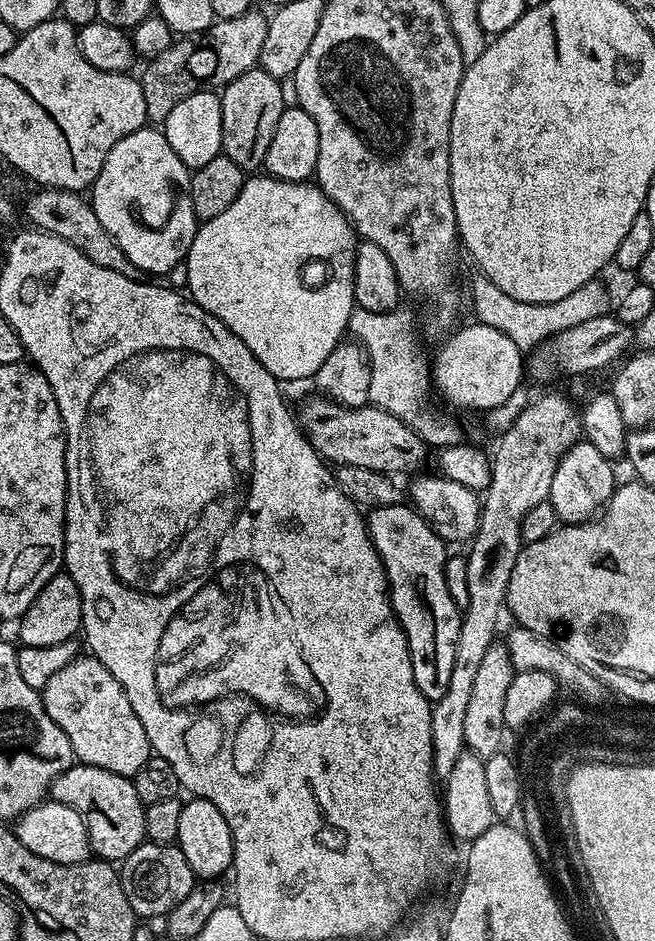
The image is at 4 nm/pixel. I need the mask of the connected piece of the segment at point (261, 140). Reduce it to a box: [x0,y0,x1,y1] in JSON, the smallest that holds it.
[219,66,285,169]

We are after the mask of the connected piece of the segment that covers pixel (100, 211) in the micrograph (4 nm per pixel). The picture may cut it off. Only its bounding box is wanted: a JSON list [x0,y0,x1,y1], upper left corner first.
[90,126,198,278]

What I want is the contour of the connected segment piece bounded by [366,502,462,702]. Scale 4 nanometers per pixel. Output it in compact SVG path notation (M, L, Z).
M404 502L373 507L367 513L366 523L372 544L378 550L380 561L388 575L388 596L392 599L392 609L406 634L410 662L414 666L414 682L418 682L418 690L422 690L429 702L435 702L442 698L442 694L446 694L446 686L450 686L450 672L454 670L454 650L458 646L462 615L462 610L456 605L454 598L450 598L450 590L446 590L444 564L449 558L449 553L444 552L446 541L415 508Z

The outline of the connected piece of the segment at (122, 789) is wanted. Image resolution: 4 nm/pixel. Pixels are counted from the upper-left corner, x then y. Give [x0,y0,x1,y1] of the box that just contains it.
[50,762,146,862]

